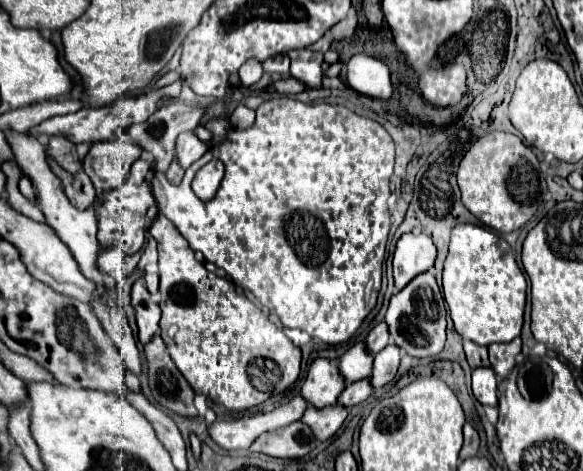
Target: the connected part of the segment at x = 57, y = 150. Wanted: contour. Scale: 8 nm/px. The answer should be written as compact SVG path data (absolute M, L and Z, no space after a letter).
M53 136L47 144L47 156L53 158L63 170L77 174L81 170L81 158L83 154L89 150L89 146L85 144L73 144L69 140L65 140L65 136Z

